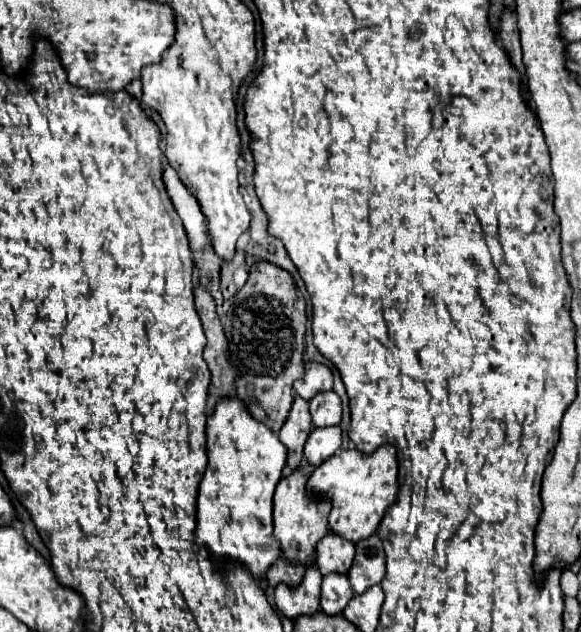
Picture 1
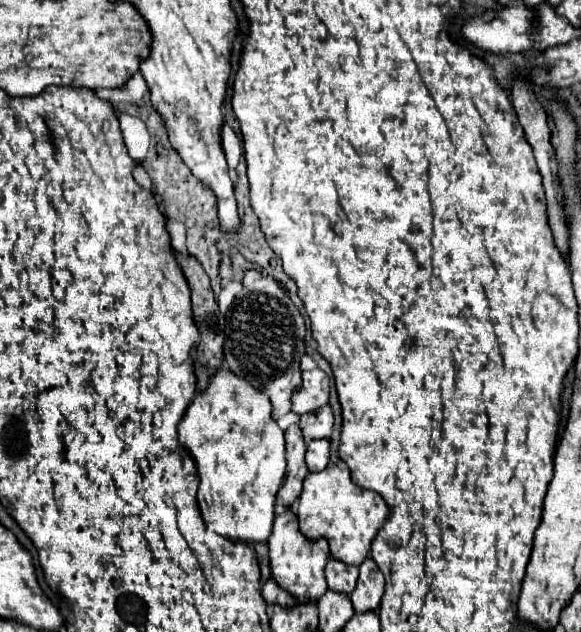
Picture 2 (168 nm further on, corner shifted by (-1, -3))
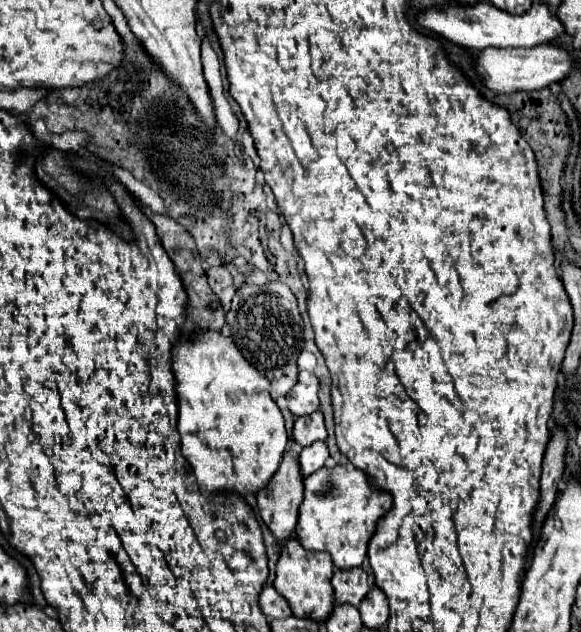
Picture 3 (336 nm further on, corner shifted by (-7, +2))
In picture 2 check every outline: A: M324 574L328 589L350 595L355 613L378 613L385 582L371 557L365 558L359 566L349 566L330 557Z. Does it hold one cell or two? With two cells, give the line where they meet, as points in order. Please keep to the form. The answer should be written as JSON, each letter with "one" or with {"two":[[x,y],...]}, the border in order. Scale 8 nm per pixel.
{"A":{"two":[[358,566],[359,573],[354,590],[349,594]]}}

